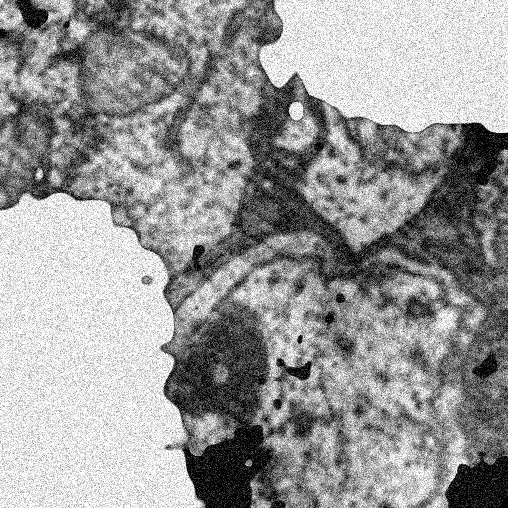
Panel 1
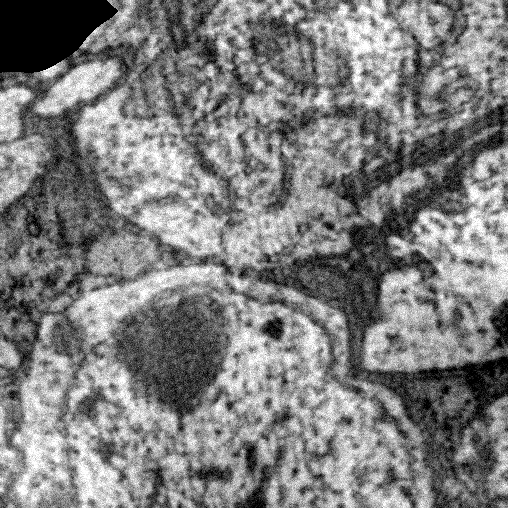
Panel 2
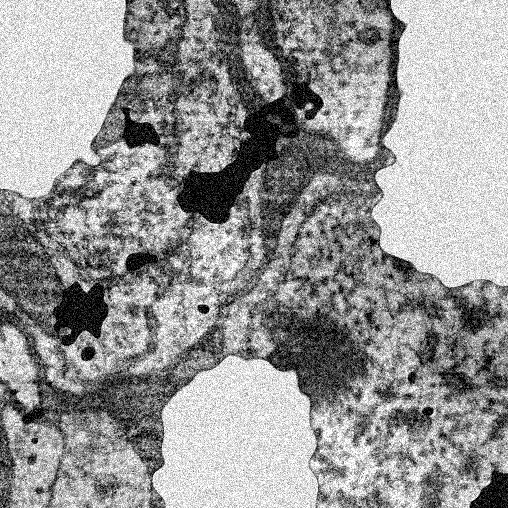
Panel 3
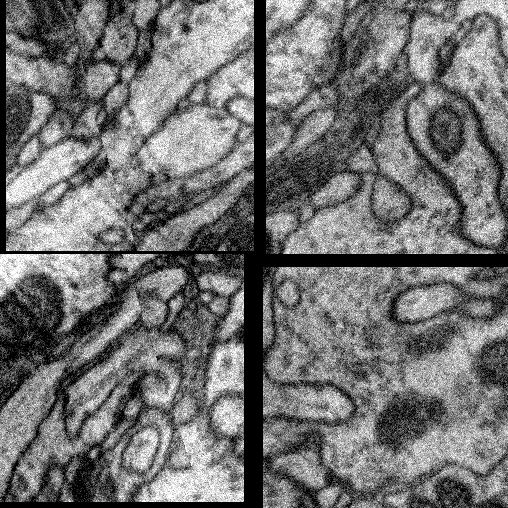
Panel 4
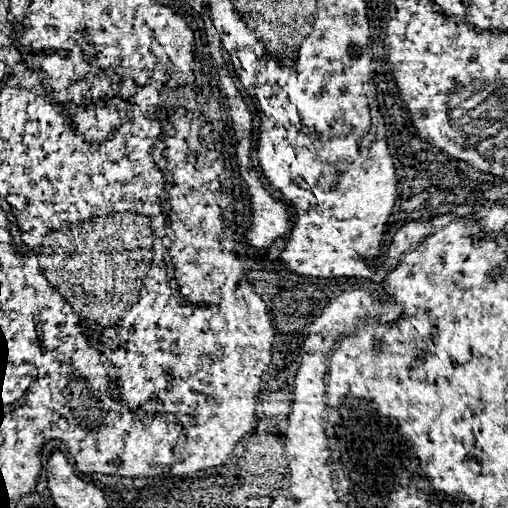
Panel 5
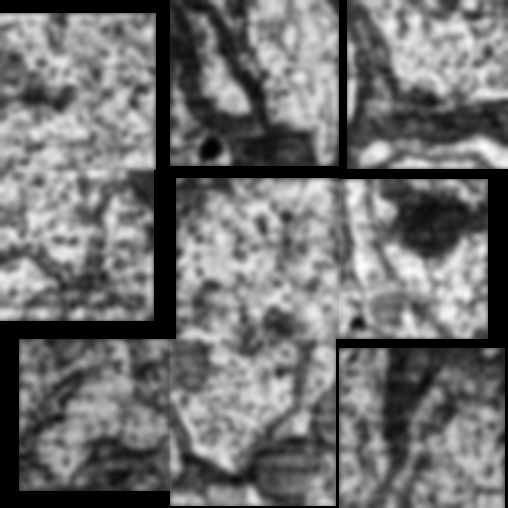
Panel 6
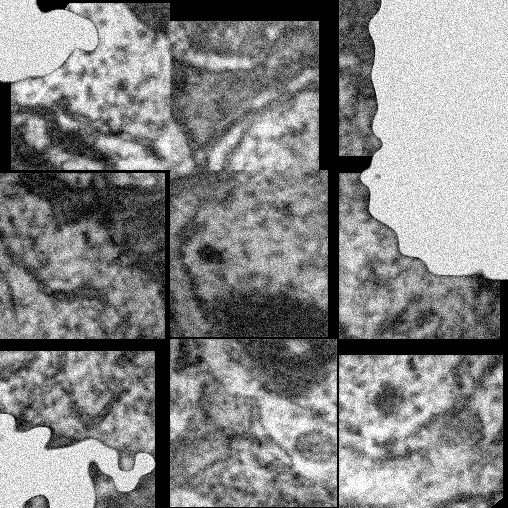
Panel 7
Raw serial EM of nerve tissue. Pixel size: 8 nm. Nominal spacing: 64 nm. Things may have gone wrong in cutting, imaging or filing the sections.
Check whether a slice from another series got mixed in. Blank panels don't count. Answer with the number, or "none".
4

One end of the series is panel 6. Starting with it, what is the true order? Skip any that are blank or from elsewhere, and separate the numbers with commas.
6, 3, 2, 7, 1, 5

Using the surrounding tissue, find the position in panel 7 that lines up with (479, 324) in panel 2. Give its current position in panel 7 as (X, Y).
(154, 71)

